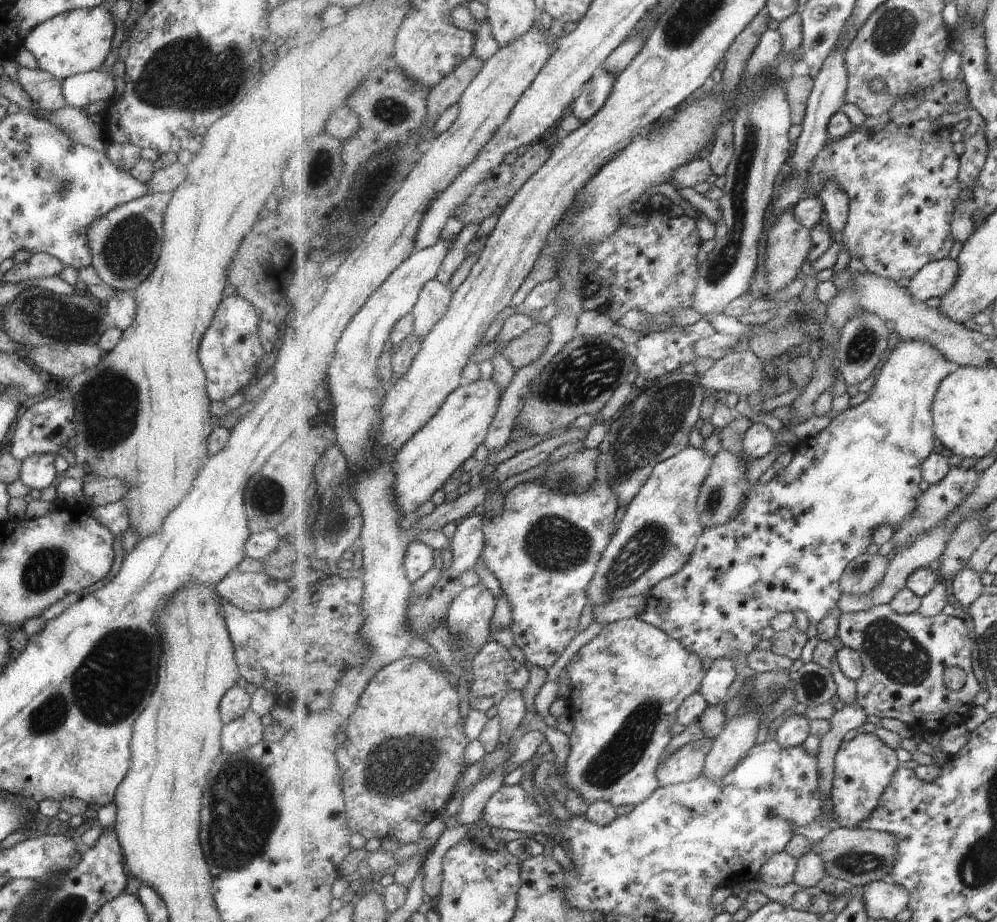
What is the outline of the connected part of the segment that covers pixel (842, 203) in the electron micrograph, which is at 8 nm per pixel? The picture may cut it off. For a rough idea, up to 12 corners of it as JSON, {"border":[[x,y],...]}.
{"border":[[829,182],[823,202],[831,236],[840,240],[851,219],[847,192]]}

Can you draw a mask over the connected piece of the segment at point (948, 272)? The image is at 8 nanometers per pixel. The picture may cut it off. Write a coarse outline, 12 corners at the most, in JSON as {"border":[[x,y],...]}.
{"border":[[956,260],[931,262],[905,290],[921,302],[942,299],[957,280]]}

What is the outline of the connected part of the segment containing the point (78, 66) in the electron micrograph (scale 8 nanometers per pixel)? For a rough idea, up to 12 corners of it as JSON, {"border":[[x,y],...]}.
{"border":[[111,4],[33,26],[20,43],[54,78],[98,70]]}

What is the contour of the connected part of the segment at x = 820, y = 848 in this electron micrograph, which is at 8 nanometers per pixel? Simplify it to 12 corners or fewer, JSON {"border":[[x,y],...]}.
{"border":[[834,828],[820,843],[798,832],[787,851],[816,850],[829,875],[867,886],[890,880],[898,857],[887,831]]}

